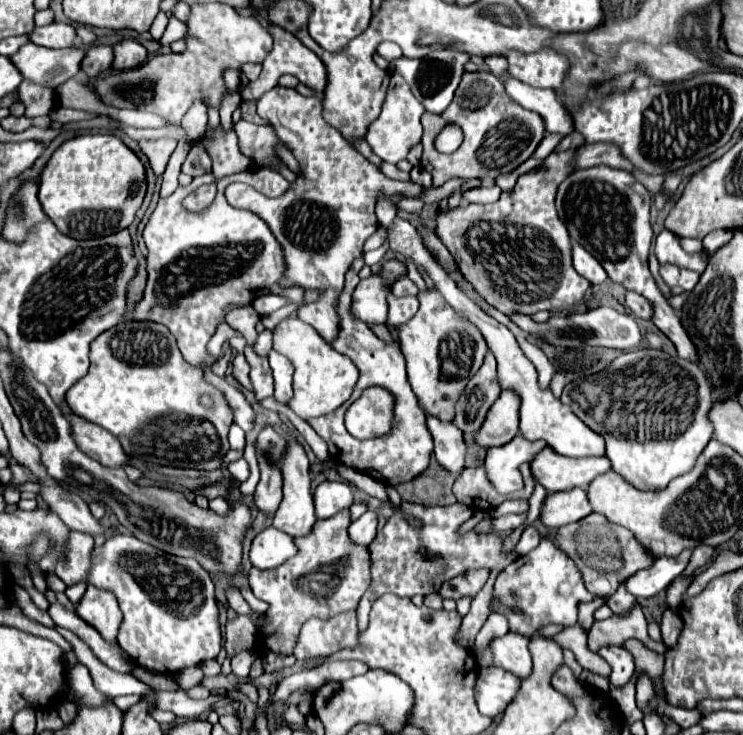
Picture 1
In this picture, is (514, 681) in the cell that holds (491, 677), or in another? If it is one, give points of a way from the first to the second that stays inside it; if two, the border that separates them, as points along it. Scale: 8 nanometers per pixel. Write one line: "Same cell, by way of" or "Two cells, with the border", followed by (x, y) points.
Same cell, by way of (503, 681)

